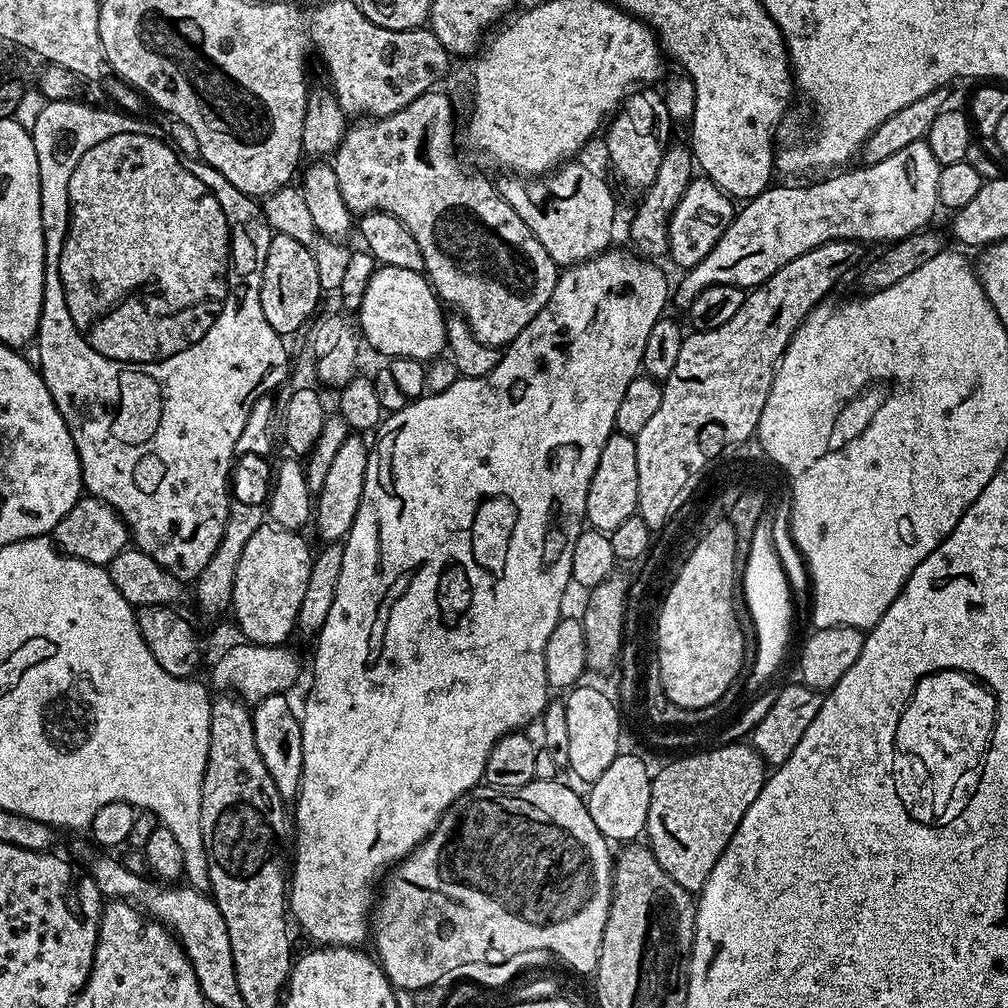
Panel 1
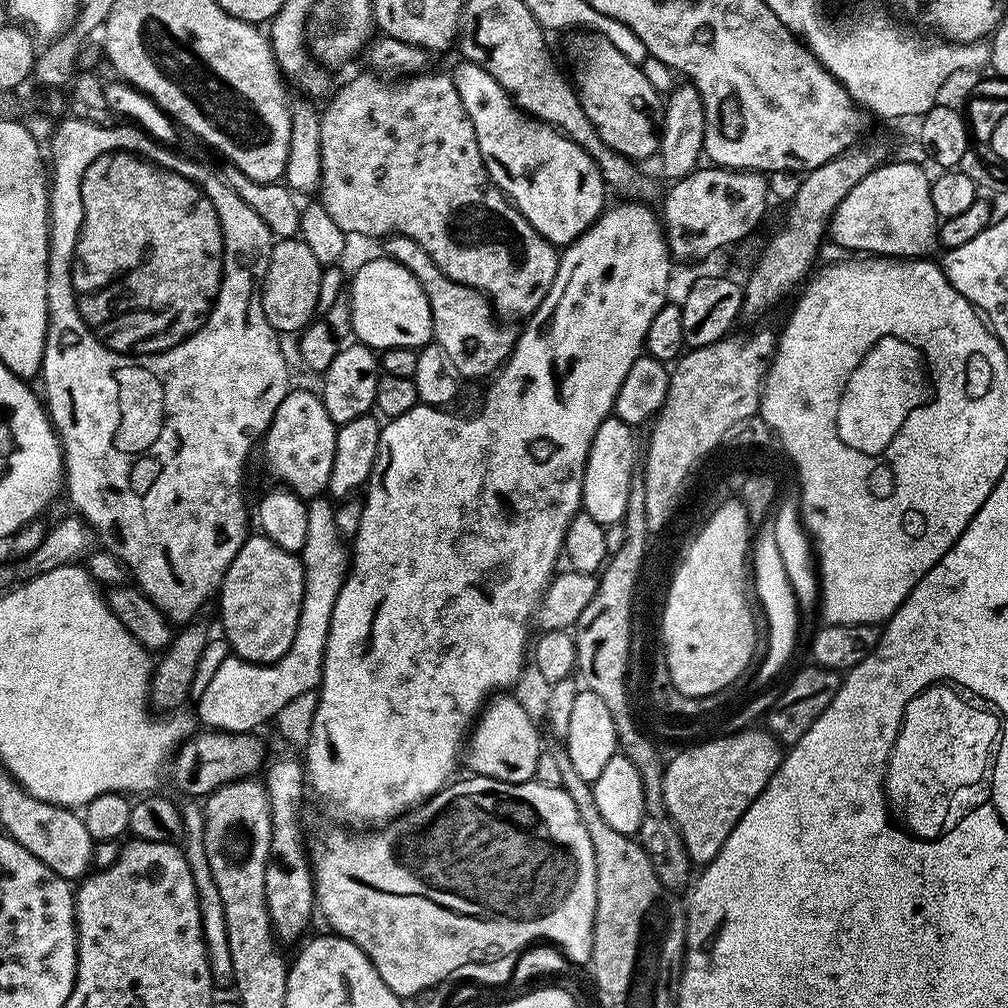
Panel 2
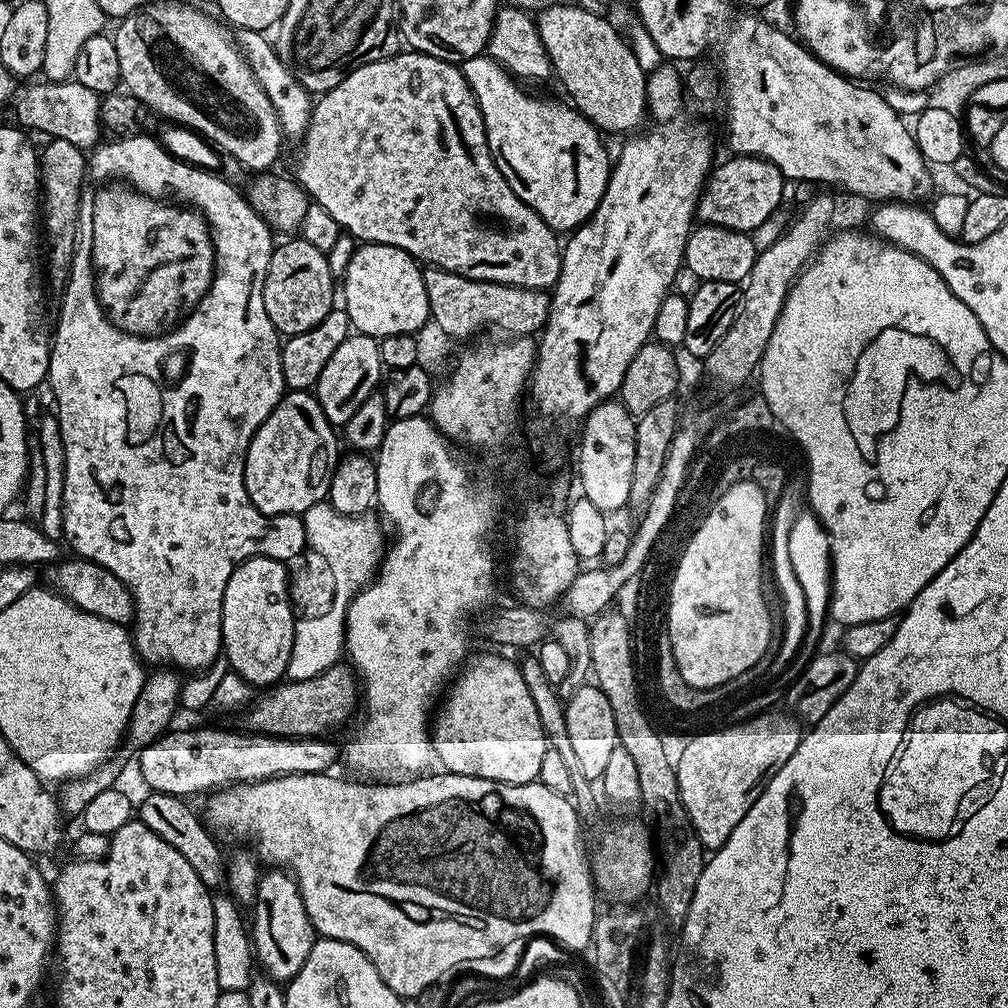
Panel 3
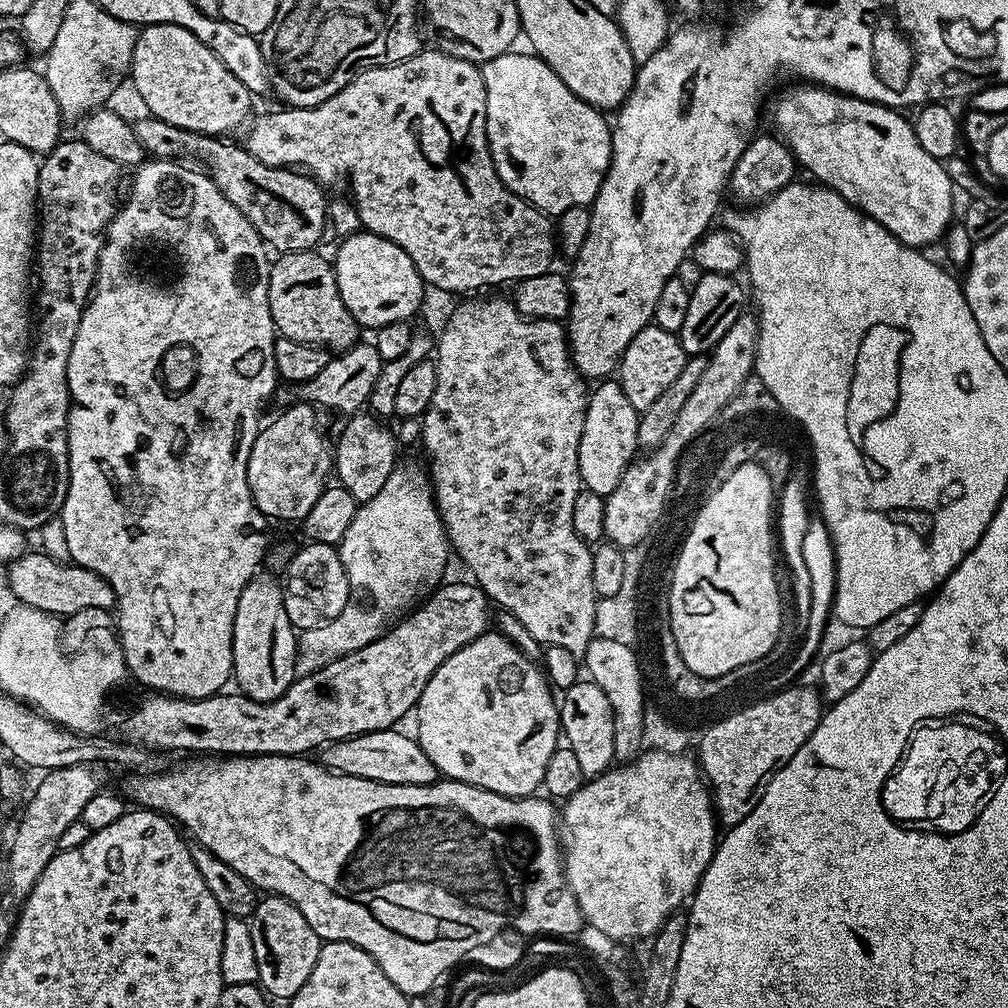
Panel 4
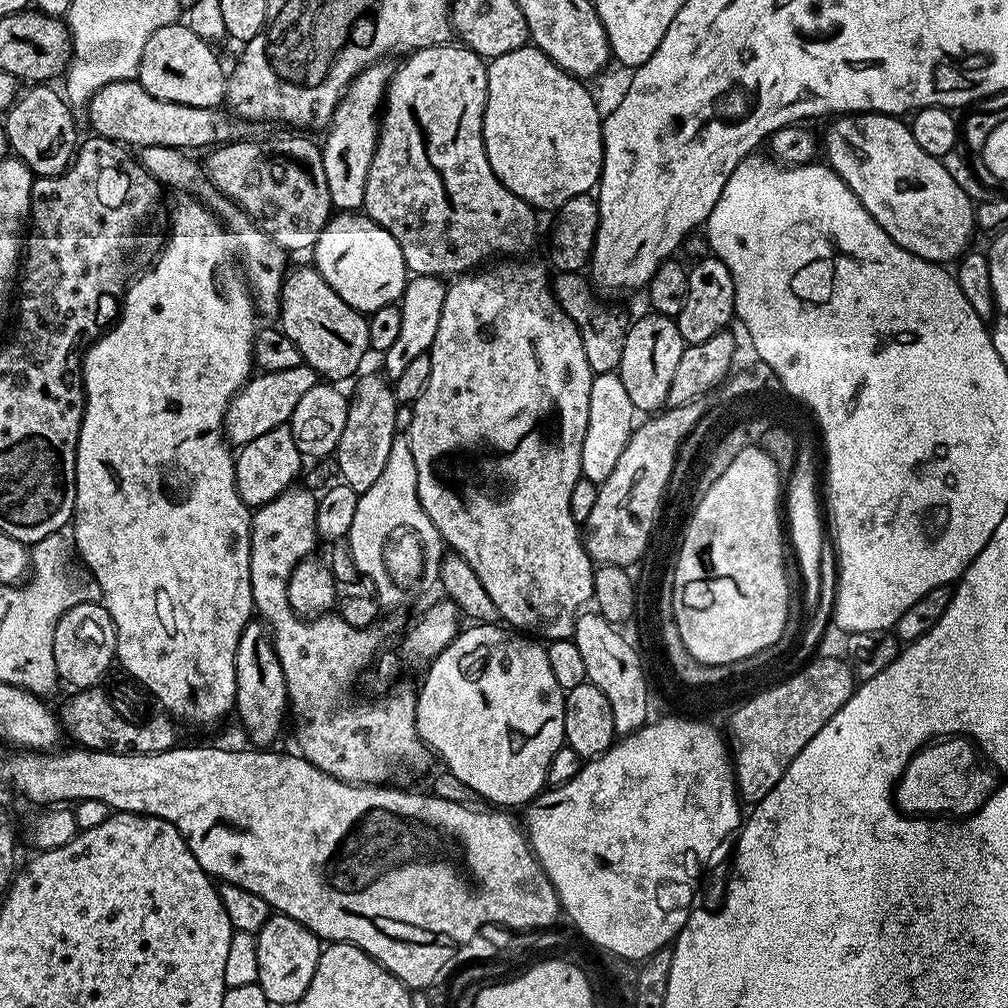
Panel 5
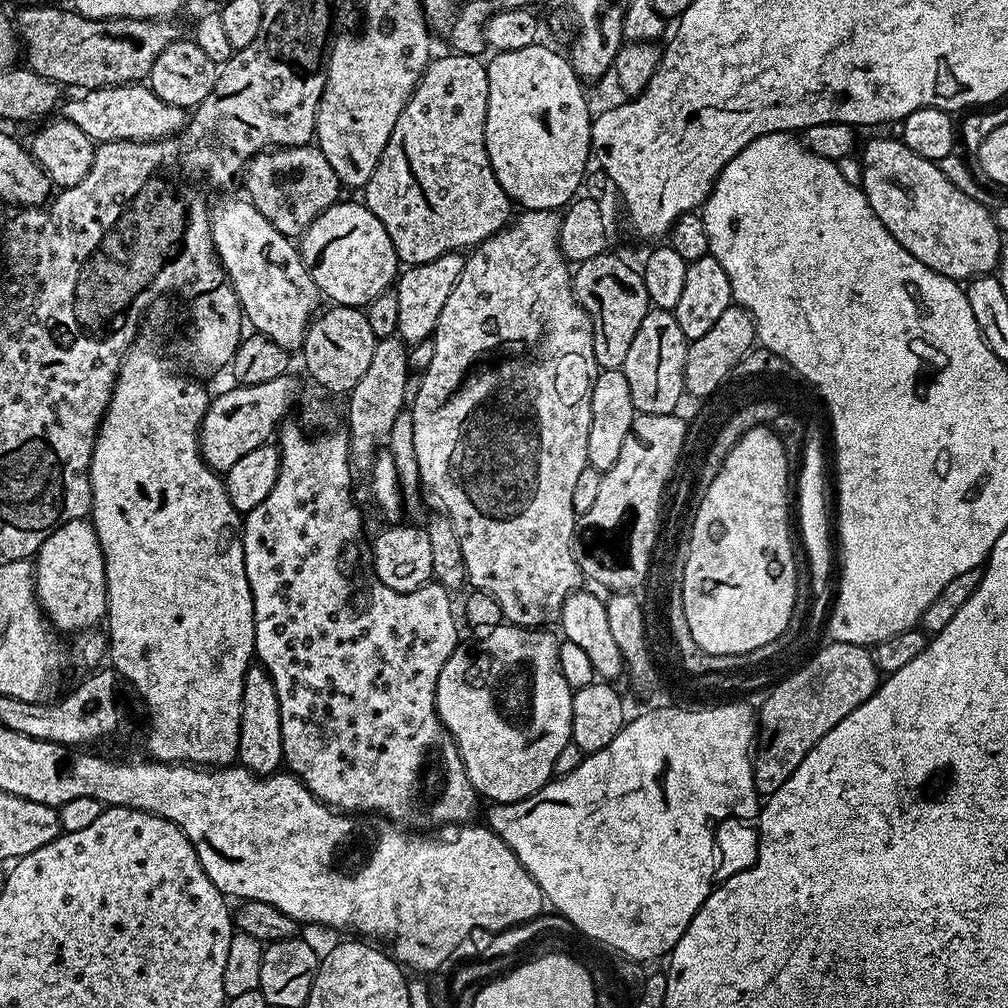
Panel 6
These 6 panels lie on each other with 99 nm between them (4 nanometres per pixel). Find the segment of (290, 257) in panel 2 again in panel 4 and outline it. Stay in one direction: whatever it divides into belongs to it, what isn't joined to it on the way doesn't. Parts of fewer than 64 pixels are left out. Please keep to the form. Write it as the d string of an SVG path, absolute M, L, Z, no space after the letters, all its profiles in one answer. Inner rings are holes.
M319 251L285 252L271 261L268 270L268 305L277 333L283 339L315 344L339 354L357 343L362 329L346 310L338 294L336 269L319 256Z

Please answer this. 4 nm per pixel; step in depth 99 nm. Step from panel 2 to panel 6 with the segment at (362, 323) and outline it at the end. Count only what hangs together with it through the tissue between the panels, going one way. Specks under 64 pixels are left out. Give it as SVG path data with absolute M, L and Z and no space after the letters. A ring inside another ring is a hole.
M337 202L331 204L325 212L304 231L299 237L298 247L300 257L305 264L310 266L314 282L319 286L321 293L328 296L333 305L344 304L347 308L363 309L371 300L378 298L378 294L389 291L393 287L398 276L398 261L396 251L390 242L390 234L378 222L378 218L369 210L367 204L344 204Z

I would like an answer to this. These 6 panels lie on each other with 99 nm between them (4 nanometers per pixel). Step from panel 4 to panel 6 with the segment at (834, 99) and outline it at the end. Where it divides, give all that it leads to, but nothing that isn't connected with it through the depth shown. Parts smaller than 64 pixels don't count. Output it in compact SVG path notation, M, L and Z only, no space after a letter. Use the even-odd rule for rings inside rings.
M896 138L896 140L870 141L864 148L864 160L868 163L864 168L864 184L862 183L864 197L870 202L874 214L878 214L882 226L886 226L890 230L893 238L906 250L910 250L910 254L914 254L914 258L918 258L918 262L930 266L930 270L934 270L938 274L942 274L946 278L957 282L967 282L971 280L973 276L986 276L997 271L998 257L1002 247L1002 241L1000 241L1000 239L1002 239L1002 233L996 226L995 215L993 215L985 204L974 202L974 198L970 198L970 194L962 194L962 190L958 190L958 186L954 186L954 182L950 182L950 178L946 178L946 174L942 174L942 170L937 161L927 160L918 154L914 154L904 145L903 139L900 138Z

